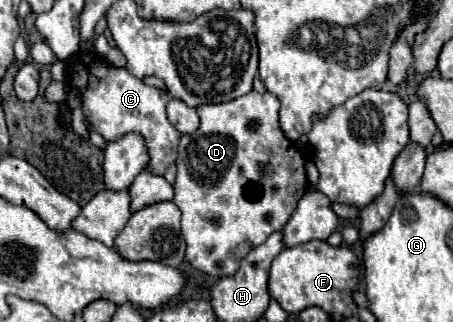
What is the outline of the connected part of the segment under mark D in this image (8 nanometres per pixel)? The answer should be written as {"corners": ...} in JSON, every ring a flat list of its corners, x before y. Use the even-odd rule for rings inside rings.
{"corners":[[250,91,226,103,200,105,198,131,182,135,172,201,182,211,186,259,194,269,212,277,234,275,246,251,282,229,306,193,304,157,280,129,278,109,276,95]]}

